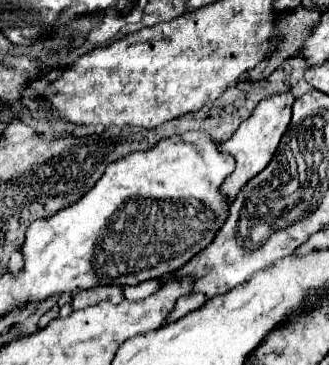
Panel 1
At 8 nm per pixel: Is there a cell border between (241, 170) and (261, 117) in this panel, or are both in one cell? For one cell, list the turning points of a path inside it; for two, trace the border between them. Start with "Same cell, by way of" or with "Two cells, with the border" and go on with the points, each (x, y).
Same cell, by way of (251, 146)

